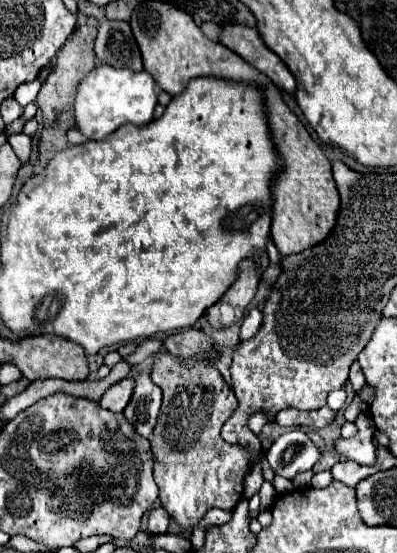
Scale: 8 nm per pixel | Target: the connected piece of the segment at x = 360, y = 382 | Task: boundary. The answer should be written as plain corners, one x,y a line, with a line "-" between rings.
353,363
353,365
351,365
351,371
349,371
349,381
351,381
351,385
353,385
353,391
355,391
355,393
359,393
359,391
365,387
365,377
363,377
361,367
359,367
357,363

